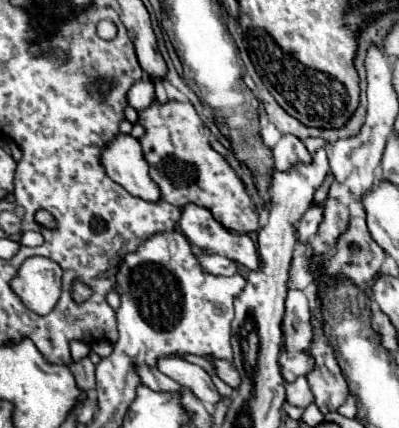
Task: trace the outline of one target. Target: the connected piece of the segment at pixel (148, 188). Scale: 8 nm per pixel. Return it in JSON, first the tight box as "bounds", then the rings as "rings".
{"bounds":[101,134,159,202],"rings":[[[117,134],[111,138],[101,150],[101,164],[107,176],[121,184],[129,194],[149,202],[159,200],[159,188],[147,174],[149,166],[137,138],[129,134]]]}

